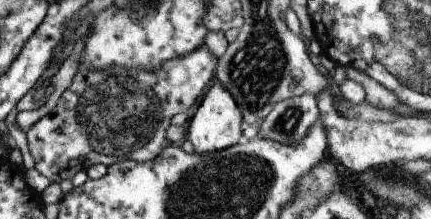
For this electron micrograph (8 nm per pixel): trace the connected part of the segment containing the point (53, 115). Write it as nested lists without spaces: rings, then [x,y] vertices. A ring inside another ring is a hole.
[[[203,41],[203,45],[199,45],[193,52],[186,55],[181,55],[178,58],[175,56],[164,63],[164,66],[160,68],[155,68],[154,70],[146,70],[142,66],[137,68],[127,68],[124,66],[110,66],[105,70],[79,70],[71,86],[59,97],[57,105],[53,107],[53,111],[45,117],[41,117],[37,123],[32,127],[27,129],[25,133],[27,134],[27,142],[29,145],[29,151],[33,159],[35,160],[35,168],[44,176],[47,177],[51,182],[57,182],[61,184],[63,180],[72,180],[72,178],[79,173],[79,171],[86,172],[90,166],[96,164],[103,164],[108,168],[113,166],[115,162],[127,162],[135,161],[140,163],[146,163],[149,161],[154,161],[164,150],[168,147],[170,142],[166,137],[166,132],[170,125],[170,120],[174,115],[180,113],[191,113],[195,108],[196,104],[201,100],[199,95],[203,95],[205,87],[211,83],[213,79],[213,73],[216,71],[216,66],[218,65],[218,59],[209,51],[208,47]]]

